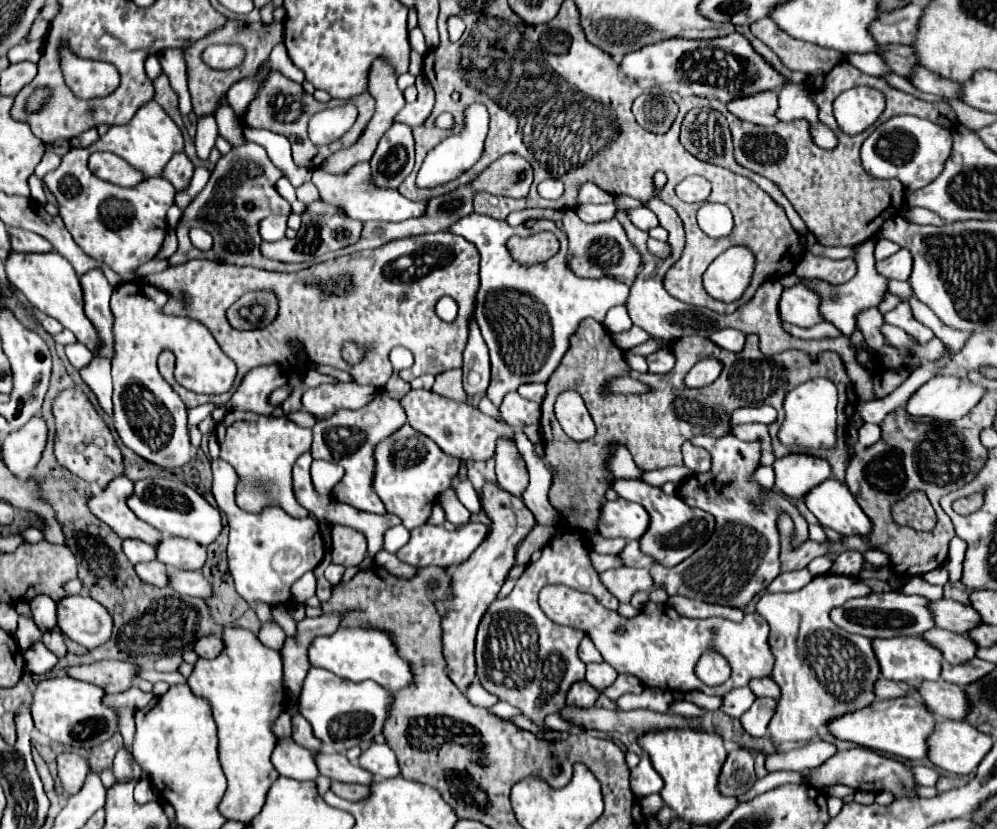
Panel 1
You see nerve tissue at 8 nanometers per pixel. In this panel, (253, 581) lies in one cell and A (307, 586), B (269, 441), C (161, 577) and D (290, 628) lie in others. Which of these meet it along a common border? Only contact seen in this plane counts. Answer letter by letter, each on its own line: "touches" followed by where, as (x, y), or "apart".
A: touches (294, 583)
B: touches (265, 506)
C: apart
D: touches (279, 607)

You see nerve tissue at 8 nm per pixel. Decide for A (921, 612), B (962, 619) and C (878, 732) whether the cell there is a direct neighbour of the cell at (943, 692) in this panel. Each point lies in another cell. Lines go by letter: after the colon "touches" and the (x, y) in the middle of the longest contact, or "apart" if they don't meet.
A: apart
B: apart
C: touches (929, 708)

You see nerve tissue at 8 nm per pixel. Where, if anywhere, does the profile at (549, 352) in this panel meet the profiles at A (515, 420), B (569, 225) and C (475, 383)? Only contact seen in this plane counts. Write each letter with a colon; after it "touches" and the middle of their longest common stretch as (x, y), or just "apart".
A: touches (505, 396)
B: touches (587, 277)
C: touches (487, 349)

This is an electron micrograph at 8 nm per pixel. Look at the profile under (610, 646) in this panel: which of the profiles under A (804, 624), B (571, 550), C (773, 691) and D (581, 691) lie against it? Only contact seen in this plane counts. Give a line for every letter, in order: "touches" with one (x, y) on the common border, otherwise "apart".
A: touches (768, 640)
B: touches (572, 588)
C: touches (758, 678)
D: apart

